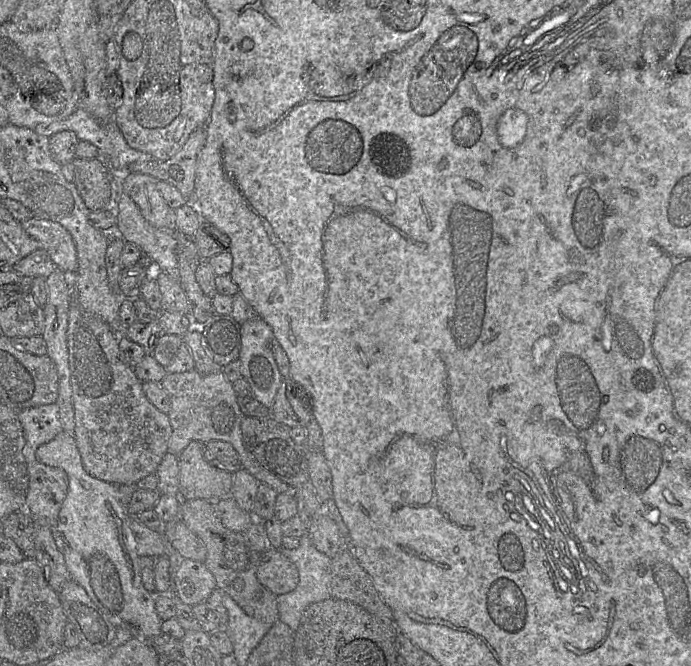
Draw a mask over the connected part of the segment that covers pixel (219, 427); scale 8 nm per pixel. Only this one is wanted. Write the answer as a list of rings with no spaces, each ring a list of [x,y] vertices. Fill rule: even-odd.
[[[195,369],[167,373],[161,384],[170,397],[170,410],[167,414],[172,427],[169,453],[179,455],[192,441],[226,441],[238,453],[242,469],[247,470],[259,483],[268,485],[278,494],[293,491],[289,485],[261,467],[244,447],[241,432],[244,415],[238,406],[233,383],[225,377],[222,370],[208,375],[202,375]]]

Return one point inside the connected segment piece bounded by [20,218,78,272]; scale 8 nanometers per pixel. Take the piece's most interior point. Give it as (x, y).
(54, 238)

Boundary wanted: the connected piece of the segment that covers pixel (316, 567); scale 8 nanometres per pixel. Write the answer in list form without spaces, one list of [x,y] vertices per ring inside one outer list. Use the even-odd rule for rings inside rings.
[[[309,533],[300,537],[300,544],[296,549],[281,547],[280,552],[286,556],[298,569],[299,582],[296,588],[286,594],[276,596],[279,611],[279,620],[287,624],[293,631],[296,630],[304,610],[312,603],[323,601],[330,595],[331,561],[328,556],[318,551],[314,546]]]

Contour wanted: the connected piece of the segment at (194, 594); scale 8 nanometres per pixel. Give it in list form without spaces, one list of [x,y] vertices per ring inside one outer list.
[[[181,559],[174,590],[182,602],[191,606],[204,603],[216,588],[215,578],[203,562]]]

